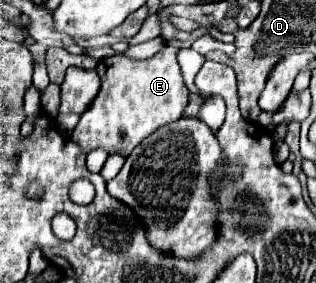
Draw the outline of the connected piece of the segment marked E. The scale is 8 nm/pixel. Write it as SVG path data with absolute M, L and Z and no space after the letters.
M164 45L154 57L138 61L138 59L130 59L126 55L112 55L106 59L98 61L96 73L100 75L102 87L98 91L98 95L94 97L92 105L80 115L80 121L72 133L72 139L80 145L80 149L84 153L90 153L94 149L104 149L108 155L122 155L128 157L130 151L148 135L152 135L152 131L156 131L158 127L178 121L180 117L184 117L184 109L188 105L188 89L184 85L182 79L182 71L178 65L178 47L170 47Z

